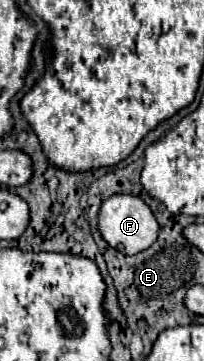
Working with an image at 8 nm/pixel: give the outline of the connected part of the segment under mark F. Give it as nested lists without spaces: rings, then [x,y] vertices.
[[[117,193],[117,195],[111,195],[109,199],[105,199],[99,209],[99,231],[113,249],[117,249],[125,255],[135,255],[155,243],[157,233],[159,233],[159,223],[155,219],[153,211],[149,209],[149,205],[145,205],[145,201],[141,197]]]

